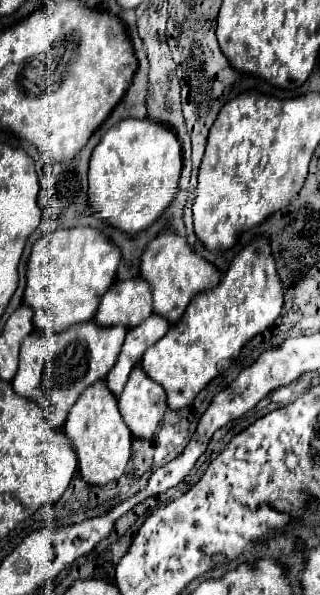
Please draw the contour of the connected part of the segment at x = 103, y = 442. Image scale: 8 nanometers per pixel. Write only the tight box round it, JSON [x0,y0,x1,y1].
[63,380,133,486]

